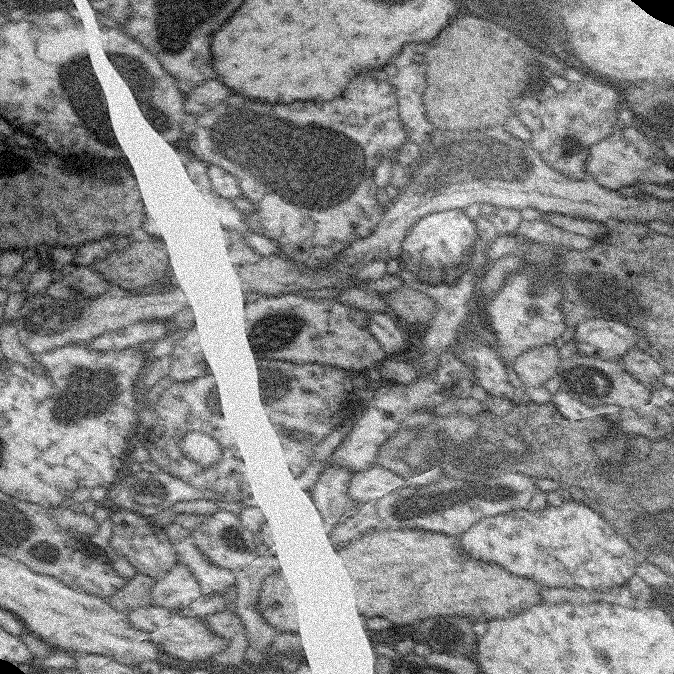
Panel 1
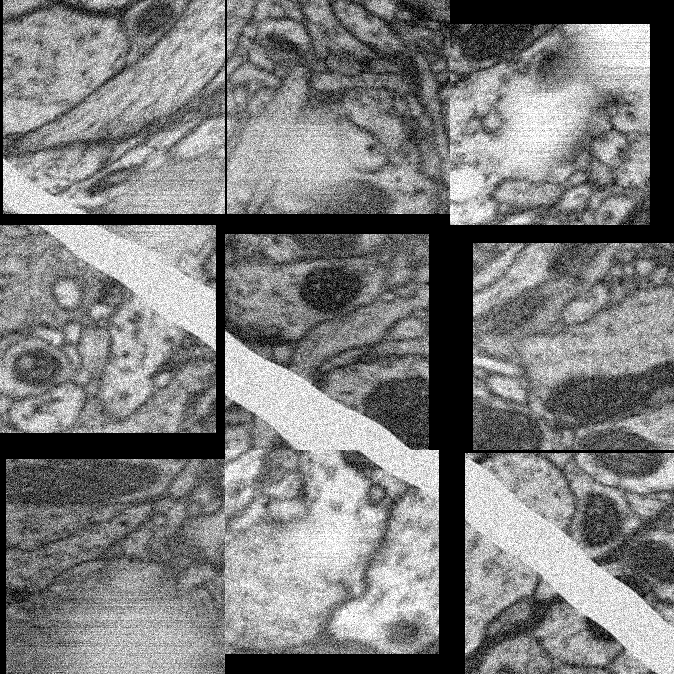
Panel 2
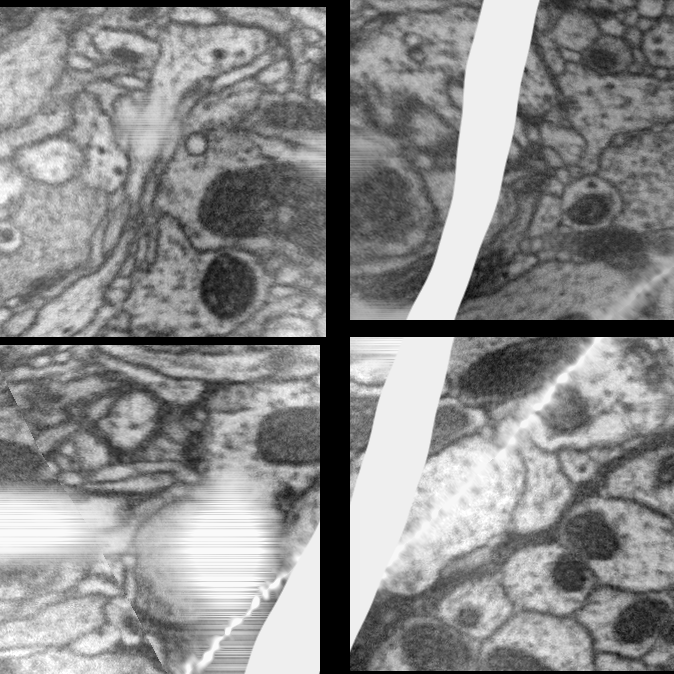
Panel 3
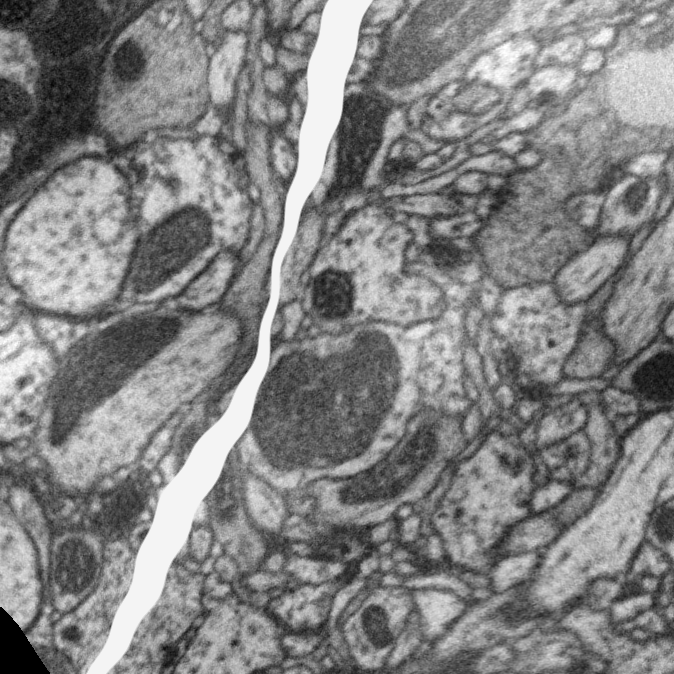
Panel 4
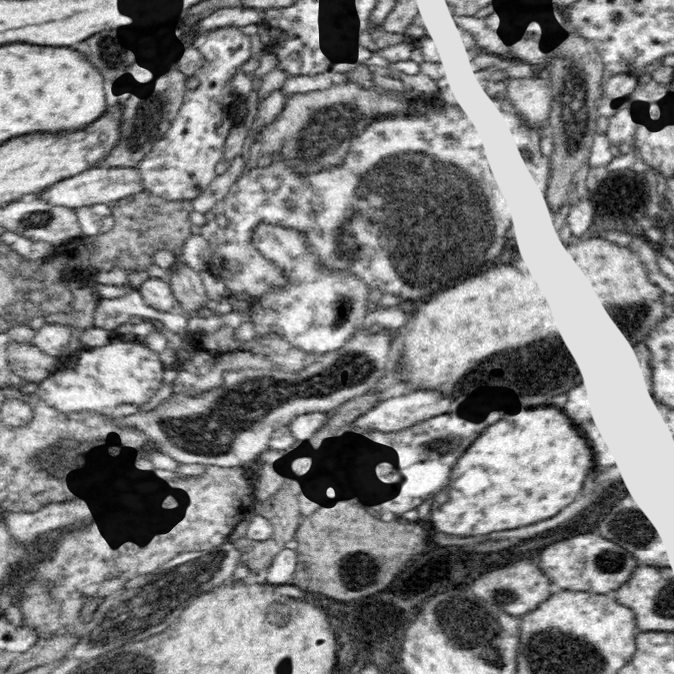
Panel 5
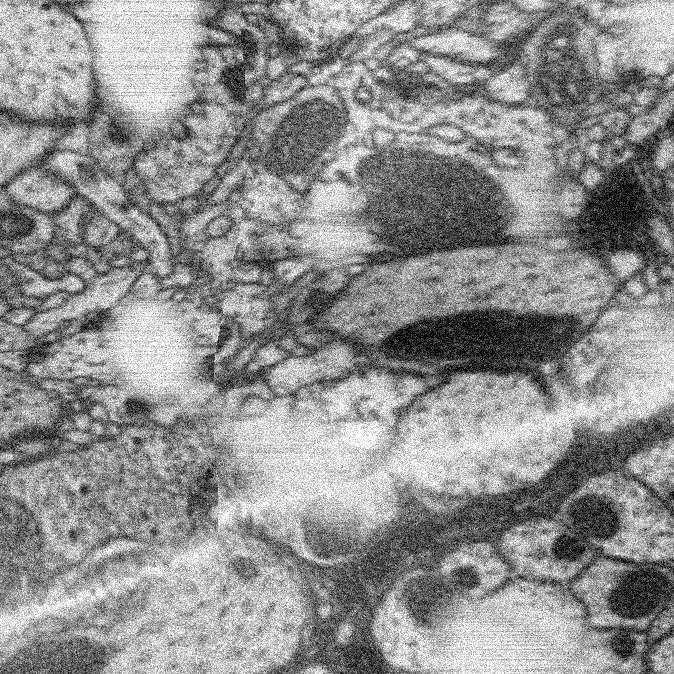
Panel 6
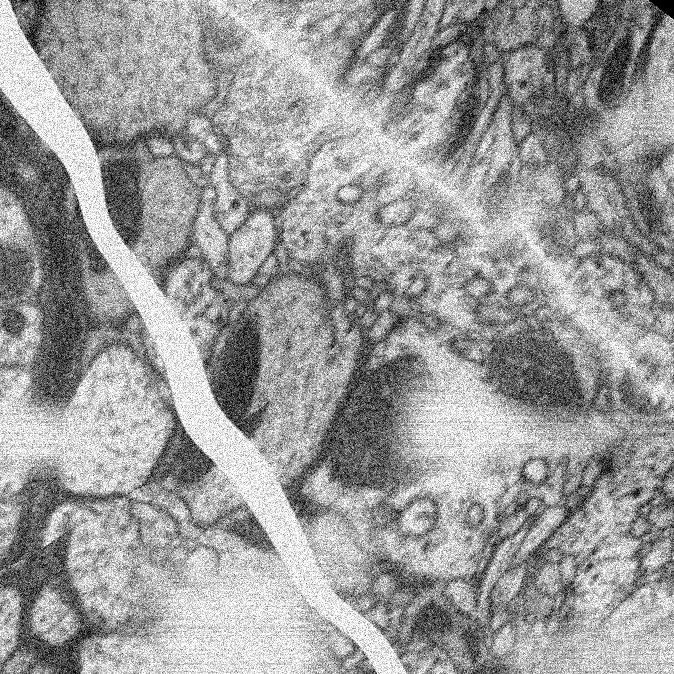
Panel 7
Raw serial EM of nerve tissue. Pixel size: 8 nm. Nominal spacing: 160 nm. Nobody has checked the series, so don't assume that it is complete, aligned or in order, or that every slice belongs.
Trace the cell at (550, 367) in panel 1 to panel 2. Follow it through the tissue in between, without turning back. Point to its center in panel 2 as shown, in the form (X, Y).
(96, 344)

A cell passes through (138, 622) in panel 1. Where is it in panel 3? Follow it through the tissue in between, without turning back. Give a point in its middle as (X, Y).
(133, 14)

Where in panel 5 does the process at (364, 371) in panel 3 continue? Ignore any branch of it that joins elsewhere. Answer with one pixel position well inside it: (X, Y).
(401, 410)

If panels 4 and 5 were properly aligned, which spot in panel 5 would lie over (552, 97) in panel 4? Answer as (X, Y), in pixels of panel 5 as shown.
(57, 335)

